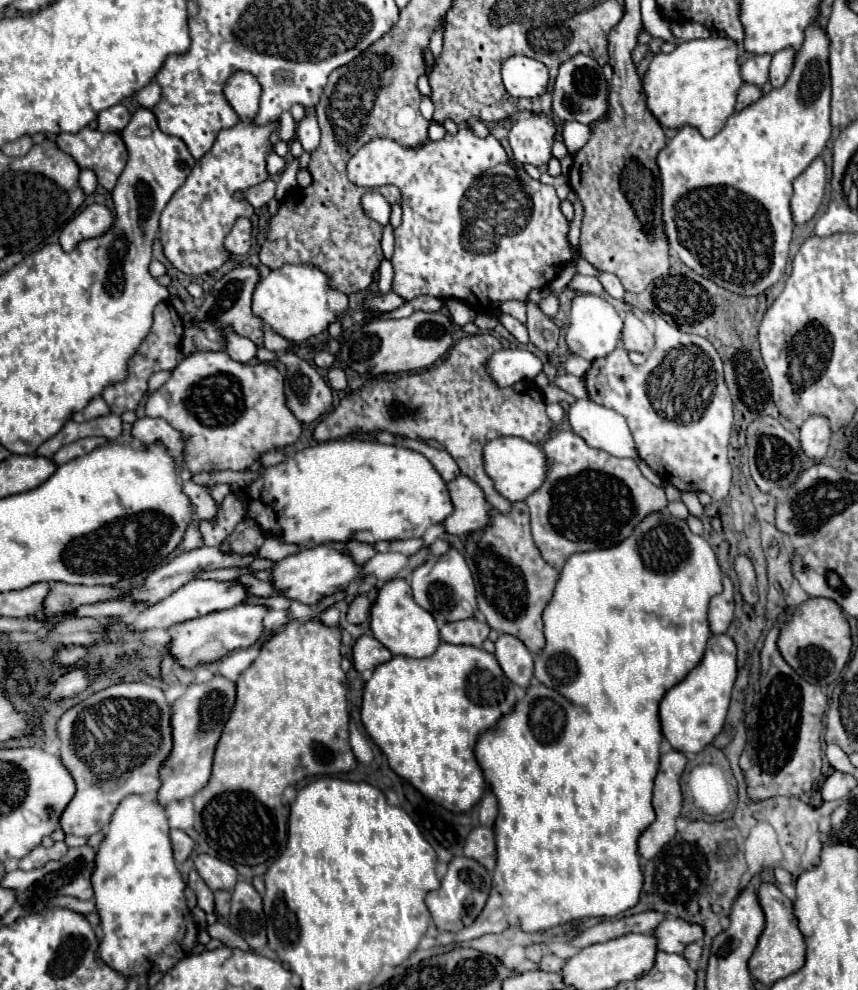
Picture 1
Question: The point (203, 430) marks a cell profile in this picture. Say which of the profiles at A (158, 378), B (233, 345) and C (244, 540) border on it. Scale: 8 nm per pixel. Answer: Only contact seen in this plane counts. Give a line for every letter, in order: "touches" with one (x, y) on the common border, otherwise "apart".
A: touches (163, 383)
B: touches (233, 358)
C: apart

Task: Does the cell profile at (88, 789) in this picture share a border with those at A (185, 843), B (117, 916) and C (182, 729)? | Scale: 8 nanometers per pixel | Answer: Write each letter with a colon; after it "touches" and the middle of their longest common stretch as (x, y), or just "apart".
A: apart
B: touches (122, 800)
C: touches (168, 752)

